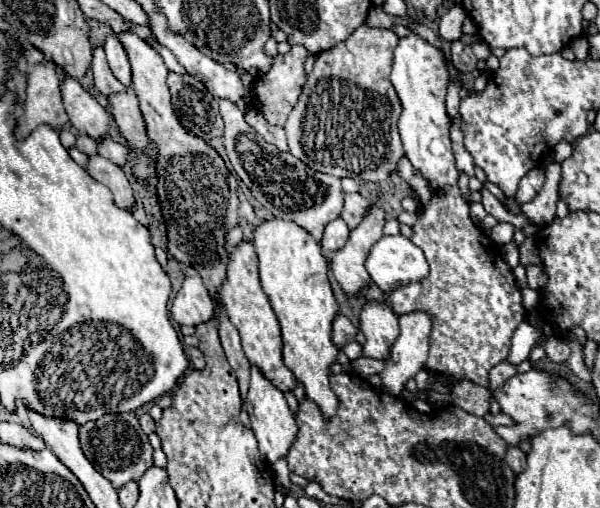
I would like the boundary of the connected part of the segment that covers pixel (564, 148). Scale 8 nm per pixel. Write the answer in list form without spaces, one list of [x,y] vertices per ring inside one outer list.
[[[557,142],[557,146],[553,146],[553,158],[557,162],[563,162],[565,158],[569,158],[571,150],[573,150],[573,146],[569,142]]]

